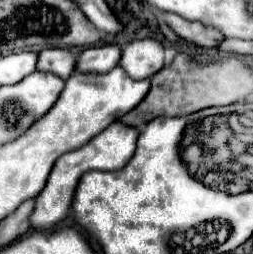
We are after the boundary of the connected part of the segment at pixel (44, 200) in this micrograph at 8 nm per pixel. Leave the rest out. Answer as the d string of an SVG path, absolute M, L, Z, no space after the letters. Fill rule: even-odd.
M113 122L111 126L107 126L103 132L99 132L97 136L93 136L85 146L65 152L53 166L47 186L43 188L43 192L37 196L37 204L35 204L35 212L31 214L31 228L33 230L53 230L53 226L57 222L61 222L67 212L69 206L73 202L73 194L75 188L81 180L81 176L89 170L121 170L133 156L135 152L135 144L139 138L139 130L121 122Z

